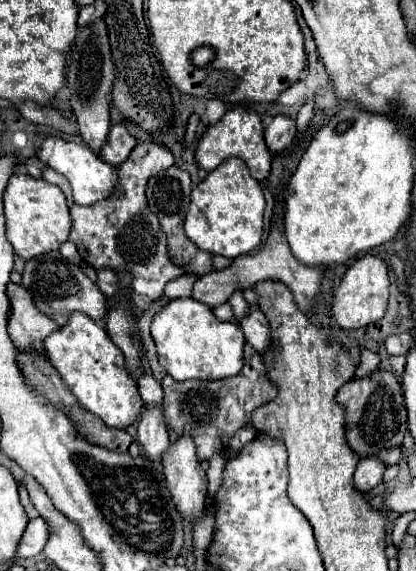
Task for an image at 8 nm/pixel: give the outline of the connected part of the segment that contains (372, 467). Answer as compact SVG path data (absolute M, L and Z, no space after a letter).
M370 455L370 457L360 459L360 463L356 467L356 473L354 473L356 487L364 493L372 491L378 483L382 483L384 471L386 471L386 465L380 461L380 457Z

